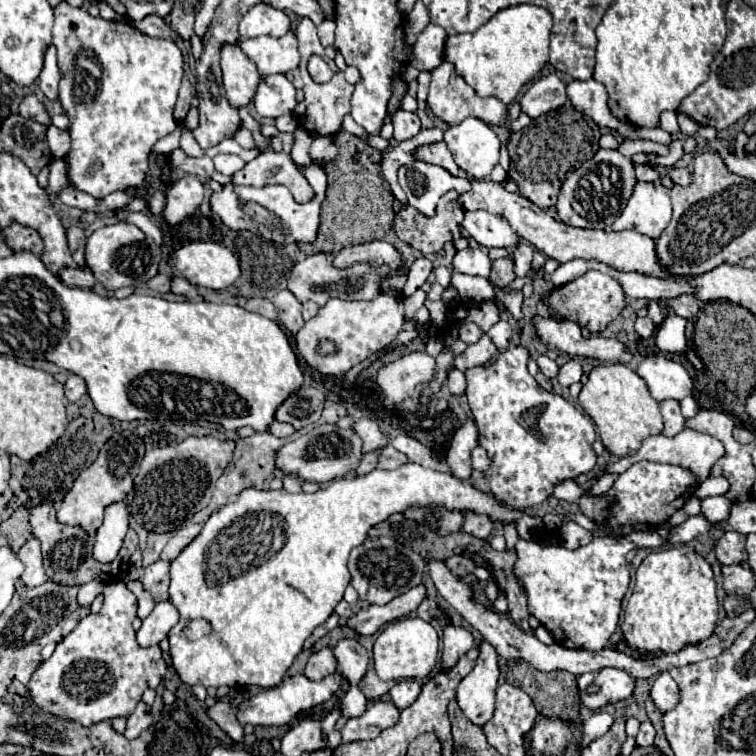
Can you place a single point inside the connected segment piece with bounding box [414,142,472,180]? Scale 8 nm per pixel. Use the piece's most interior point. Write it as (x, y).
(437, 153)

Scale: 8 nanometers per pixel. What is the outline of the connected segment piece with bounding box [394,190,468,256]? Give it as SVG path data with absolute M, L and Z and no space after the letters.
M450 190L448 194L444 194L440 200L438 200L438 206L436 206L436 214L432 218L420 214L416 208L412 206L400 206L400 210L396 212L396 218L394 218L394 230L396 230L396 236L404 242L408 242L412 248L416 248L422 252L422 254L428 255L430 252L437 252L442 249L444 242L452 242L460 236L468 236L462 228L462 218L464 218L464 212L458 210L458 206L454 206L454 198L458 196L458 192Z

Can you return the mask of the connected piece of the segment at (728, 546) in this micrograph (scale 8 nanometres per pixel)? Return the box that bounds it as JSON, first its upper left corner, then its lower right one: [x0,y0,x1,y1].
[714,532,746,564]

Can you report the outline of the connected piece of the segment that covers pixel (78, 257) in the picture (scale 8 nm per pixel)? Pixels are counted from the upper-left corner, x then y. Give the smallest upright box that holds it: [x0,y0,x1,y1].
[68,226,86,268]

